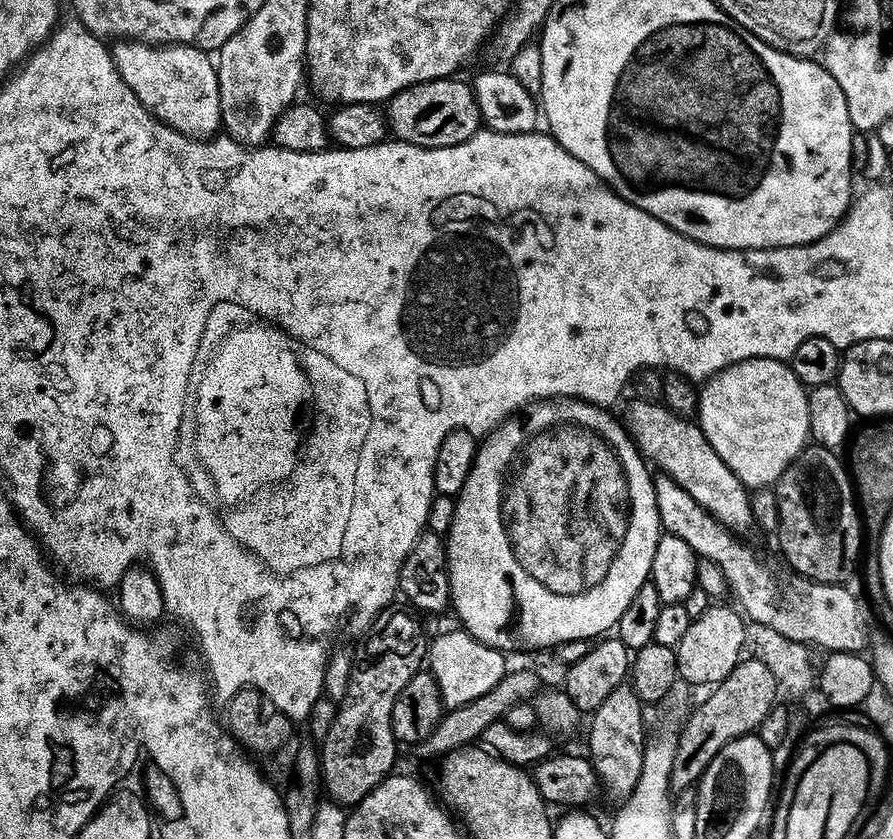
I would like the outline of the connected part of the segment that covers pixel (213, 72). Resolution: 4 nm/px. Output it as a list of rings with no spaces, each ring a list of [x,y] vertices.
[[[128,46],[116,50],[114,59],[120,77],[145,108],[168,127],[189,140],[208,142],[221,131],[222,94],[220,74],[213,57],[200,48],[187,46]]]

